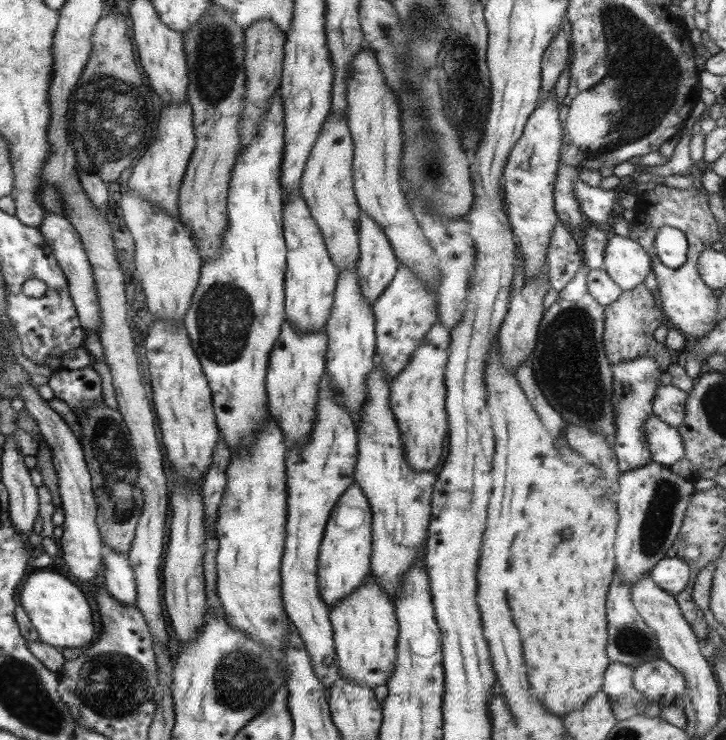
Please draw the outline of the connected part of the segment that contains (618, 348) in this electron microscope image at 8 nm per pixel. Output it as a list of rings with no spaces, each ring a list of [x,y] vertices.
[[[644,284],[623,292],[616,302],[605,307],[604,346],[605,355],[612,365],[630,362],[642,357],[656,359],[658,366],[666,372],[672,364],[670,349],[666,343],[658,343],[654,339],[654,331],[662,324],[668,323],[660,308],[656,293],[650,291]]]

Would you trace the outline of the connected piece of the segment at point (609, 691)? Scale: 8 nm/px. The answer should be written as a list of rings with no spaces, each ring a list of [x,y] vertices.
[[[611,662],[605,673],[602,690],[608,695],[611,709],[618,721],[628,720],[634,716],[661,716],[661,705],[650,702],[633,685],[634,668],[621,662]]]

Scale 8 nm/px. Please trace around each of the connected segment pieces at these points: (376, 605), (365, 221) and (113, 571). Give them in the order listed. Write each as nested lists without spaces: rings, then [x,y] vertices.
[[[373,574],[365,580],[365,583],[357,588],[350,596],[330,606],[330,622],[333,628],[335,651],[339,662],[341,676],[356,684],[365,684],[372,689],[384,686],[393,675],[397,659],[397,640],[399,637],[398,620],[395,605],[387,594],[377,585]]]
[[[363,212],[359,217],[358,287],[361,296],[372,306],[392,283],[399,264],[382,229]]]
[[[107,548],[102,565],[106,568],[104,580],[109,593],[121,604],[134,605],[137,601],[137,584],[128,558],[127,554],[118,554]]]

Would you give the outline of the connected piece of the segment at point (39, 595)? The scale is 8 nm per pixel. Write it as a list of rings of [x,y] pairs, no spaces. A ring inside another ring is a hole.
[[[48,568],[34,569],[20,592],[20,604],[28,613],[32,626],[38,631],[39,640],[56,648],[89,646],[97,638],[90,603],[90,596],[85,595],[66,575],[49,571]]]

